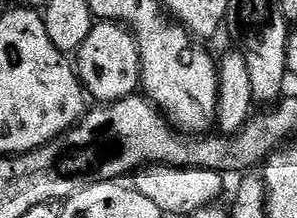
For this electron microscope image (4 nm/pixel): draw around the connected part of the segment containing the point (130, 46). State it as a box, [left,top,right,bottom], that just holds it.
[75,21,141,102]

